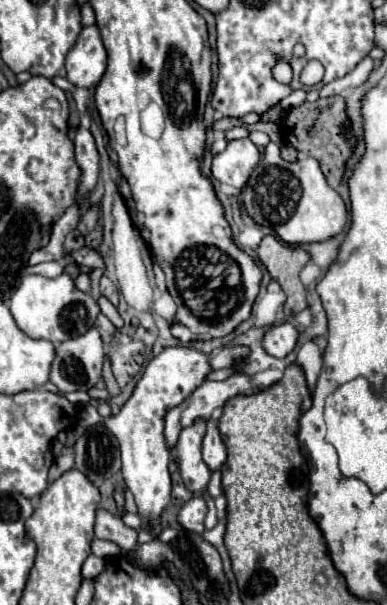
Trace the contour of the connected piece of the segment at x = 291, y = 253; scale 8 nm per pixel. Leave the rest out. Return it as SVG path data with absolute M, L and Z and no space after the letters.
M266 236L256 254L270 272L272 280L276 280L286 292L286 310L292 314L302 312L308 306L308 298L306 288L300 282L300 270L308 264L310 254L300 246L288 246L280 242L276 236Z

